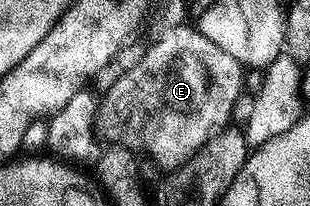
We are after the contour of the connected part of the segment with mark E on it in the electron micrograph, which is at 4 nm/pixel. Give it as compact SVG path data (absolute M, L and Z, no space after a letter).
M185 23L173 29L163 30L157 36L160 38L148 45L146 55L142 55L142 59L138 59L138 63L134 63L134 67L130 67L130 71L126 71L126 75L122 75L122 79L118 79L118 83L114 83L114 87L110 87L110 91L103 94L96 110L94 129L105 142L107 142L106 140L112 141L108 143L116 147L123 147L129 151L135 151L137 154L153 160L164 171L171 171L180 165L185 165L211 137L218 135L218 131L229 128L232 120L231 108L234 107L235 101L244 89L244 69L237 65L234 55L226 55L226 51L222 51L222 47L214 47L214 43L210 43L210 39L206 39L206 35L202 35L199 28L192 26L191 29L190 25Z

